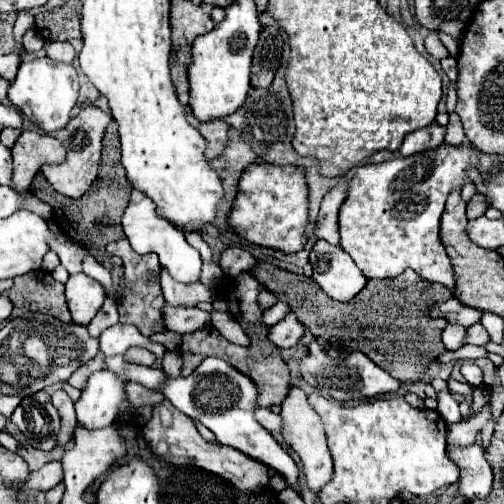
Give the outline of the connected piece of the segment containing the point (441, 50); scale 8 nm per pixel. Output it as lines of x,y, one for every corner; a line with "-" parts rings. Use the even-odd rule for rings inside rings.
430,33
430,35
426,37
426,51
428,51
432,57
436,57
436,59
448,57
446,47
444,47
444,45
440,43
440,39
438,39
438,33

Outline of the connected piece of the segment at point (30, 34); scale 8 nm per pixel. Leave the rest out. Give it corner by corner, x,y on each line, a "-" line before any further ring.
29,30
23,36
24,48
28,51
37,51
44,47
45,40
35,30

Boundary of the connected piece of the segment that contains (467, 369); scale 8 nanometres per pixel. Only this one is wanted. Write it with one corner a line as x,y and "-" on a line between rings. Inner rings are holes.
464,361
461,366
461,374
464,375
466,382
473,388
477,388
482,385
483,372
478,365
470,363
470,361

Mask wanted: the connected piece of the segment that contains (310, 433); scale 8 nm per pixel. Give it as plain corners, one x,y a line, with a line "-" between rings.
290,385
286,399
282,401
282,437
284,441
298,453
298,457
304,463
304,475
306,475
306,487
310,487
312,491
320,491
322,485
326,485
332,477
332,457
326,445
326,433
322,429
322,421
318,417
318,413
308,405
306,401
306,393
296,387

